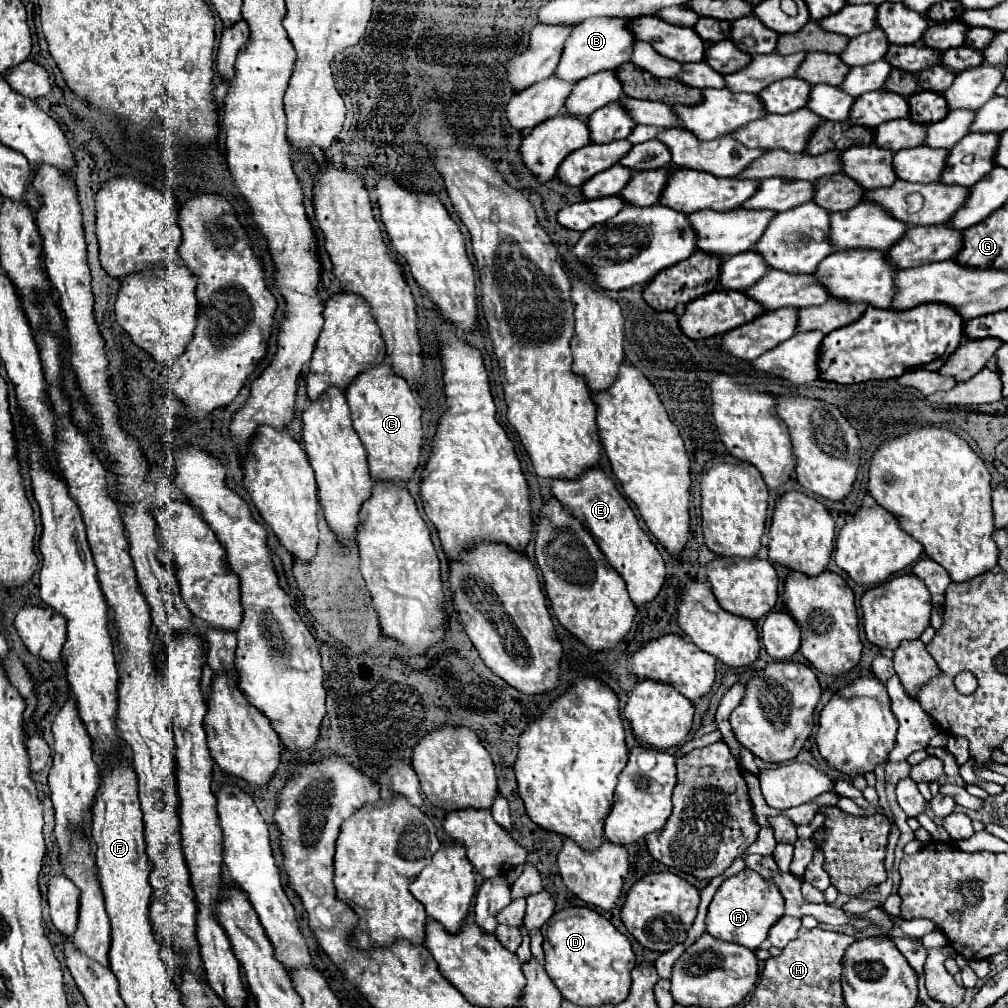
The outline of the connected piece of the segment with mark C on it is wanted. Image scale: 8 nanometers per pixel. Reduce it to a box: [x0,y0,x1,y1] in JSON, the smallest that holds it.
[345,365,423,483]

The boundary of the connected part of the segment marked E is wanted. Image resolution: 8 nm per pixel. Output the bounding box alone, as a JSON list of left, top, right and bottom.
[551,467,665,605]

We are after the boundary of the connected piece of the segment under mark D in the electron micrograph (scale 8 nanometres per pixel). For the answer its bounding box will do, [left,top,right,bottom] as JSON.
[541,907,635,1007]

